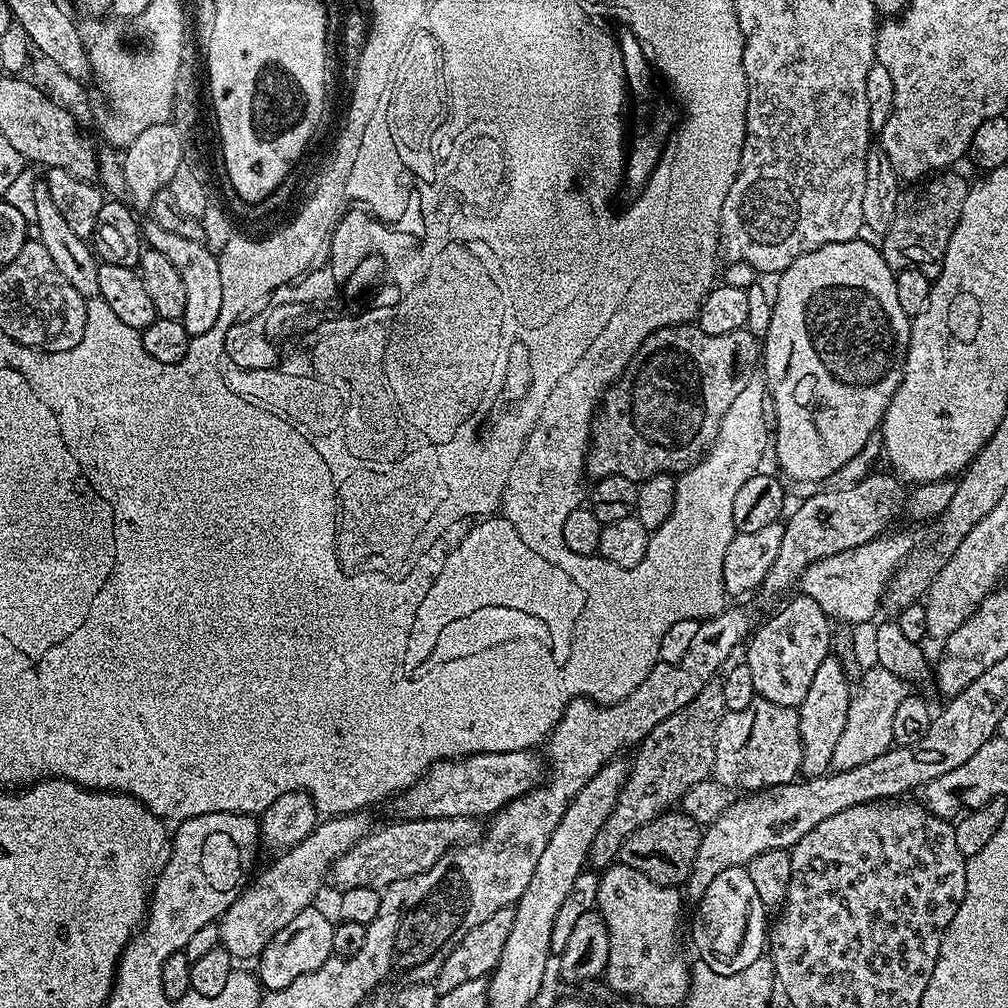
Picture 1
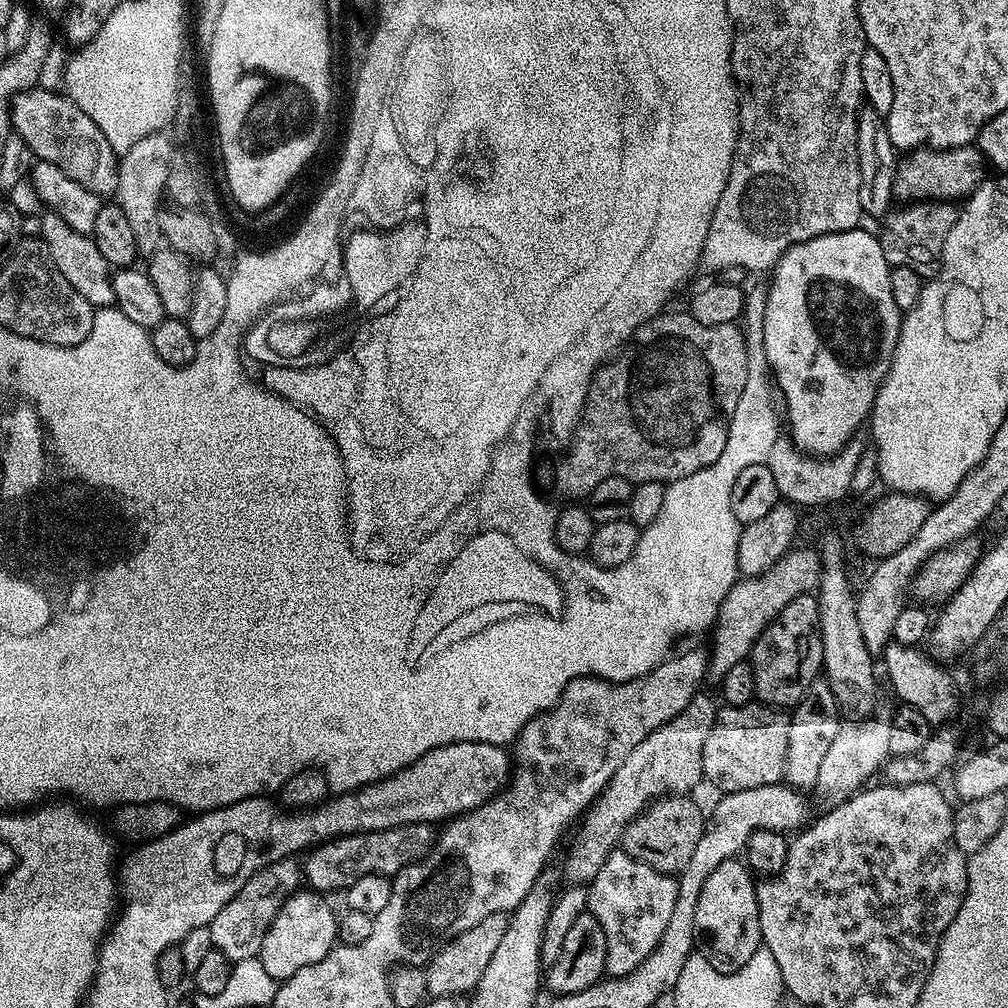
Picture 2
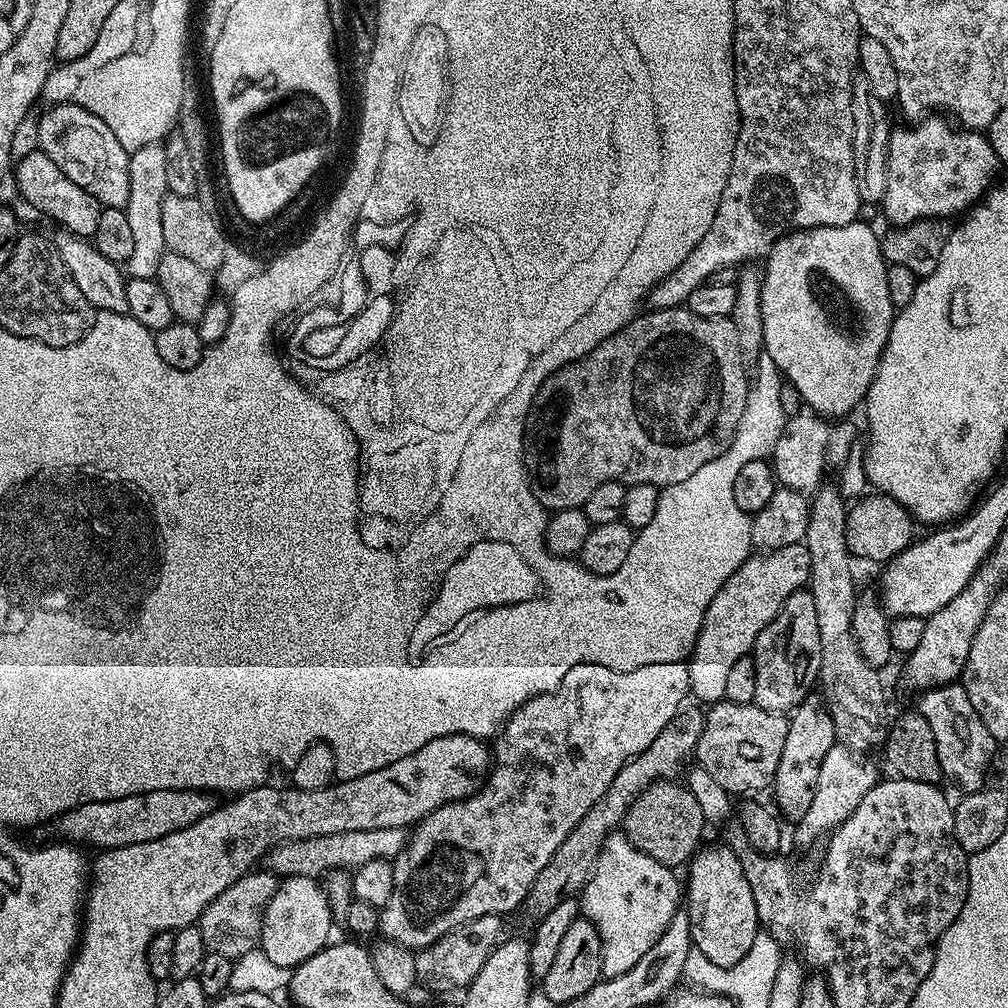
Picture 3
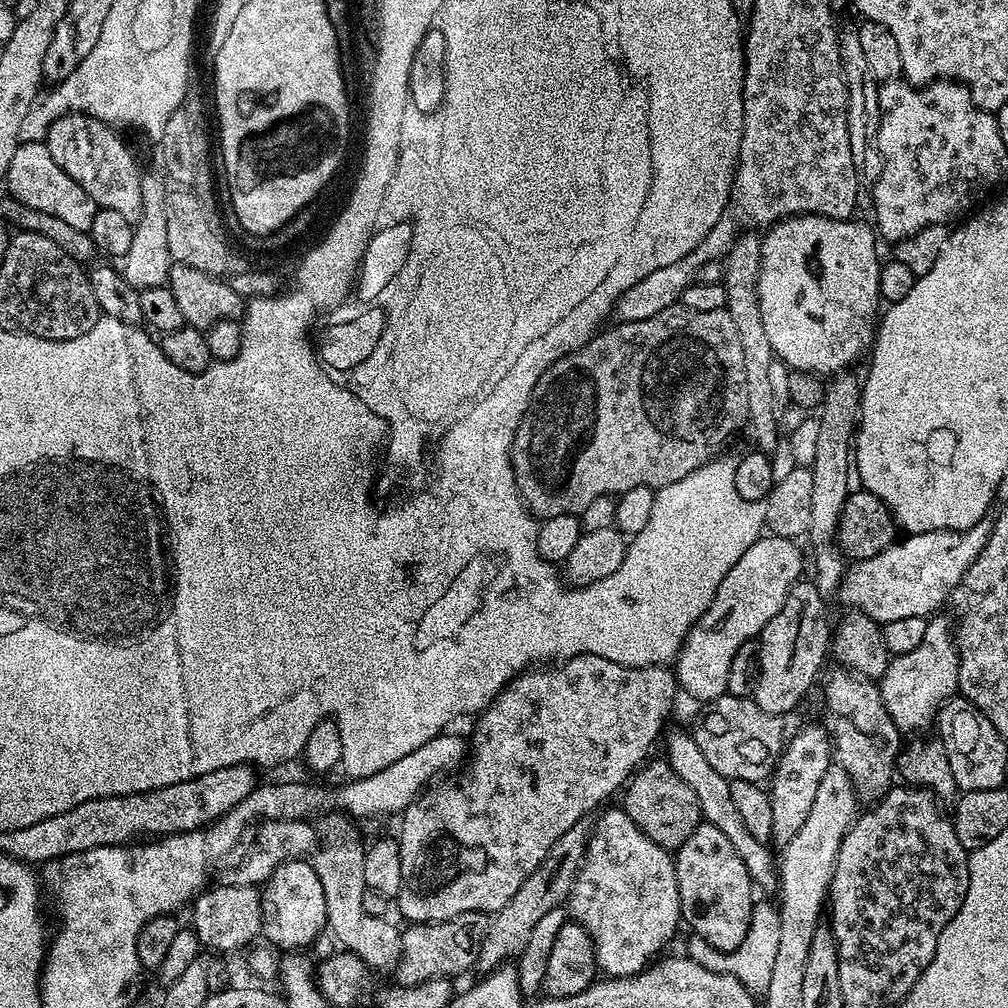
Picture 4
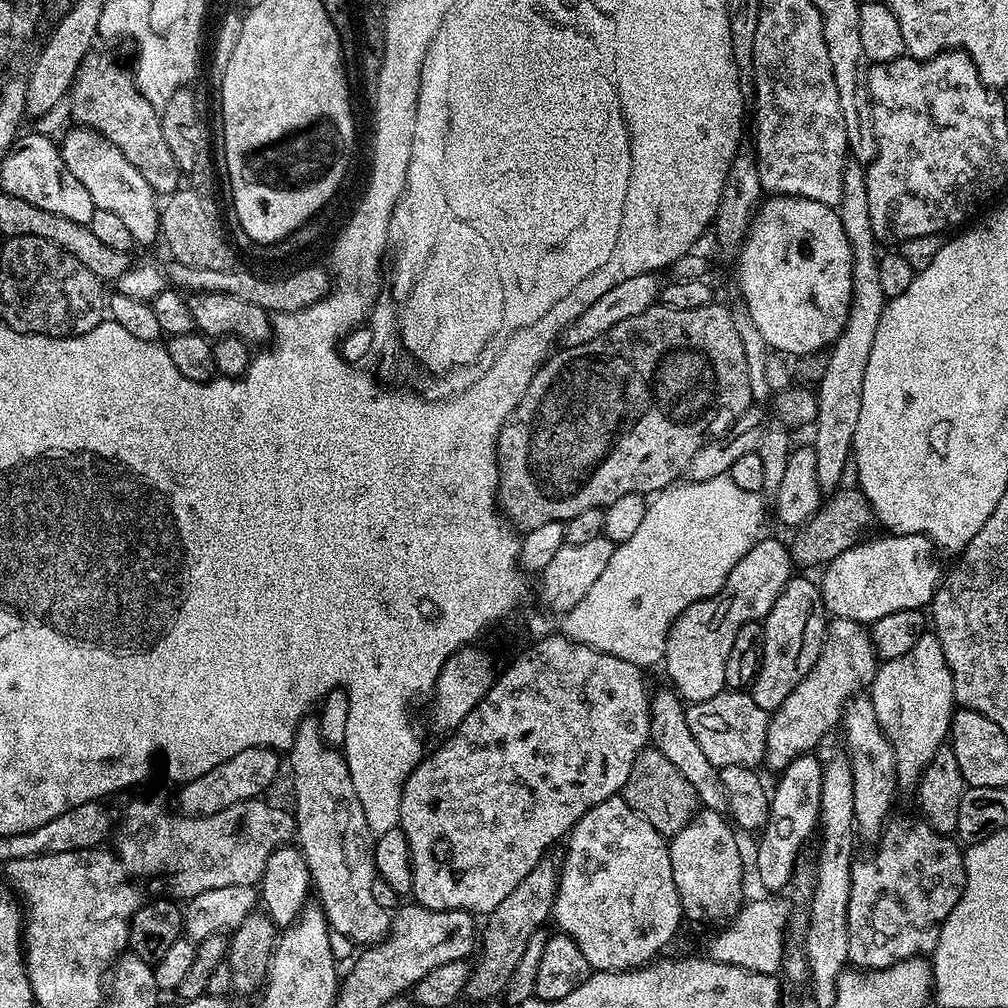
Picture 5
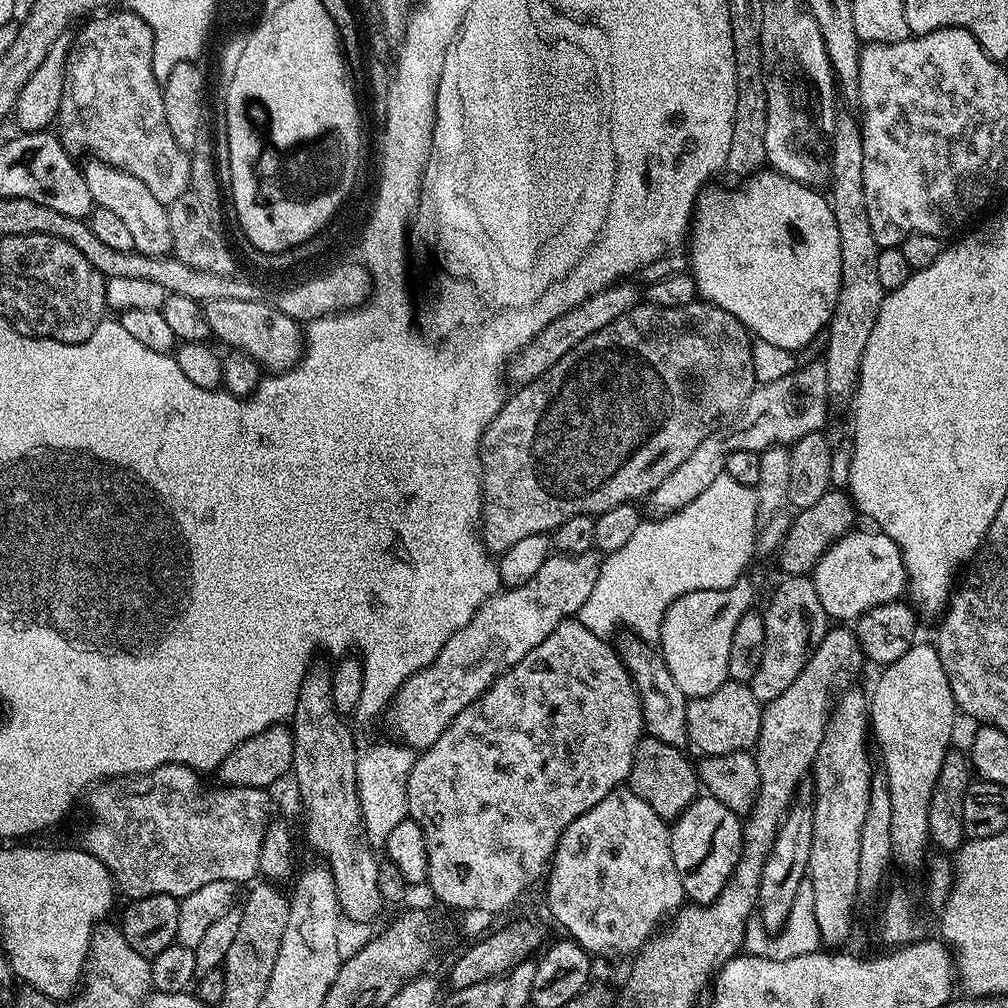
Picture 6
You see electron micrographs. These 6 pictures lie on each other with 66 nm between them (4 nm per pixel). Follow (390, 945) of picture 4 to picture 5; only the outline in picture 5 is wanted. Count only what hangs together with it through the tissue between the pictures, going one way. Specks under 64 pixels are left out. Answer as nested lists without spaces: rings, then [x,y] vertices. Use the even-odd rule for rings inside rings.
[[[305,718],[300,721],[298,730],[294,734],[292,747],[287,749],[286,764],[287,767],[288,764],[292,767],[292,788],[296,791],[295,839],[298,841],[300,852],[306,858],[315,895],[320,895],[318,904],[323,909],[329,929],[360,946],[383,940],[392,926],[393,913],[378,906],[373,897],[373,885],[377,878],[374,858],[376,842],[366,814],[362,810],[360,795],[352,781],[348,761],[345,760],[343,751],[337,750],[324,741],[320,733],[319,719]]]

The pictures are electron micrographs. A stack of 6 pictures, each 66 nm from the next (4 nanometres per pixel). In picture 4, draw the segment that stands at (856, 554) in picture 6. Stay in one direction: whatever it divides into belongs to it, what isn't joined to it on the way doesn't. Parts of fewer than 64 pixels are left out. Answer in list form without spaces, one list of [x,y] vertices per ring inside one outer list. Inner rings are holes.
[[[985,518],[964,532],[914,532],[897,539],[882,554],[849,563],[844,569],[838,599],[849,609],[874,618],[878,625],[898,618],[931,617],[945,607],[954,586],[986,546],[992,520]]]

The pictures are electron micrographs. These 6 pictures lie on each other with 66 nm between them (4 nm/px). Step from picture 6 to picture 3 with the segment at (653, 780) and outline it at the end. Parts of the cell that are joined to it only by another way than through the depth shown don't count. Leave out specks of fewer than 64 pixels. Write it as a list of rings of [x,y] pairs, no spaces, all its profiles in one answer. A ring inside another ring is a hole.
[[[675,779],[657,780],[649,788],[642,790],[642,794],[638,794],[636,801],[628,807],[628,813],[624,815],[622,825],[624,835],[634,847],[650,854],[654,862],[662,862],[673,870],[679,869],[679,864],[687,865],[696,855],[702,844],[700,839],[704,836],[704,828],[706,829],[706,821],[702,814],[702,806],[698,806],[698,798],[694,798],[694,794],[683,783],[676,783],[680,782]]]

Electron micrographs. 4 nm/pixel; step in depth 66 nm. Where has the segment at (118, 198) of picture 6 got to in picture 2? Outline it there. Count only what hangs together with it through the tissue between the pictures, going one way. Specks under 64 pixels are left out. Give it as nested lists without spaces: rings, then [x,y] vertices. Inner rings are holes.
[[[37,86],[18,93],[12,99],[11,109],[12,132],[20,136],[22,142],[26,142],[26,146],[36,160],[45,160],[58,166],[58,170],[62,170],[62,174],[70,174],[70,178],[74,178],[74,182],[78,182],[78,186],[86,186],[86,190],[90,190],[95,196],[108,198],[115,193],[118,186],[116,152],[110,146],[110,142],[106,142],[106,134],[102,134],[102,130],[98,130],[94,118],[90,118],[90,114],[86,114],[71,98],[67,95],[59,96],[56,92],[47,92],[44,86]]]

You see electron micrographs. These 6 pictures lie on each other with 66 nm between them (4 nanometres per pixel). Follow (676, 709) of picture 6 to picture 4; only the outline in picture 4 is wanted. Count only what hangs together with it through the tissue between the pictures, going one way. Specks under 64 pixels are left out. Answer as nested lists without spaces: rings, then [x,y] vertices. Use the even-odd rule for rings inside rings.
[[[687,731],[670,732],[667,733],[669,736],[666,759],[674,774],[678,774],[678,778],[682,778],[682,782],[686,782],[690,790],[694,790],[694,795],[698,797],[701,817],[707,823],[718,826],[718,830],[722,830],[722,834],[730,838],[730,846],[734,846],[734,850],[738,850],[738,858],[746,862],[746,870],[752,875],[753,881],[757,885],[764,884],[766,891],[775,893],[778,888],[778,872],[774,867],[774,854],[772,858],[773,849],[765,841],[756,840],[754,834],[746,830],[742,817],[738,815],[738,810],[732,801],[730,782],[725,776],[718,774],[718,770],[714,770],[710,762],[706,762],[706,757],[702,755],[702,750],[698,750],[698,742],[693,736]]]

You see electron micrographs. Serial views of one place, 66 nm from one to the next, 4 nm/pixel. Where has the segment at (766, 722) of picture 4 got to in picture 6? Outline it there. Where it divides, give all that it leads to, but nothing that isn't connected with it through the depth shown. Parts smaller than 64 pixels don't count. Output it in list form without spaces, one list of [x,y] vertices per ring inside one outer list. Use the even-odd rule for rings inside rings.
[[[729,680],[727,684],[718,686],[714,694],[706,694],[697,700],[689,699],[686,710],[688,740],[696,743],[704,756],[721,756],[755,749],[760,733],[761,711],[761,702],[754,698],[749,685]]]

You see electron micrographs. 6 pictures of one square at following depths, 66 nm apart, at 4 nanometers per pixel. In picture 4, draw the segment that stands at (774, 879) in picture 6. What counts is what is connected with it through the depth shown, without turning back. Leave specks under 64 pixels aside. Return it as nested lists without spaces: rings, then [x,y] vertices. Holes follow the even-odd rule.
[[[823,723],[808,724],[800,728],[796,733],[787,737],[784,751],[776,760],[776,767],[772,770],[770,785],[767,789],[770,798],[770,811],[774,830],[772,831],[771,843],[778,846],[787,845],[798,830],[806,823],[810,814],[810,805],[818,795],[818,785],[822,782],[822,774],[826,774],[828,768],[833,767],[834,753],[832,741],[827,728]]]

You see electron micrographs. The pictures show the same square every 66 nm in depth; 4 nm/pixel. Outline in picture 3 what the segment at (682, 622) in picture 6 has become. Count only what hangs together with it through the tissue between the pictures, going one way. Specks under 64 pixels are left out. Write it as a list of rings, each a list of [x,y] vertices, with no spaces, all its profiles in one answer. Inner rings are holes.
[[[802,542],[749,555],[744,564],[738,566],[734,574],[730,574],[706,610],[702,630],[687,661],[690,692],[693,697],[697,696],[701,700],[701,705],[719,704],[724,699],[726,682],[734,662],[751,653],[758,634],[762,634],[778,610],[782,610],[782,602],[786,602],[790,594],[801,591],[808,584],[809,578],[810,550]]]

